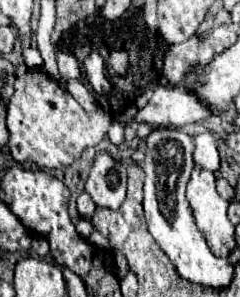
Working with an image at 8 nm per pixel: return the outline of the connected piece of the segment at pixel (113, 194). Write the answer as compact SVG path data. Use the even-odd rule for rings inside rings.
M98 153L86 181L86 193L96 207L118 209L126 199L126 169L108 153Z

